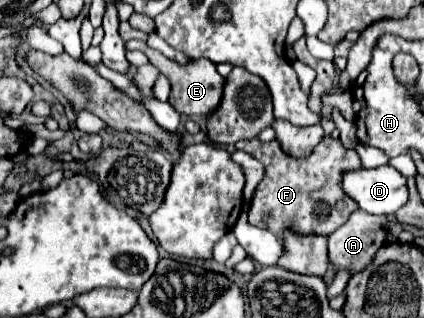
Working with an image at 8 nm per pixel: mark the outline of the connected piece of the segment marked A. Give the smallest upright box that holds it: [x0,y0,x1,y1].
[329,210,389,270]

